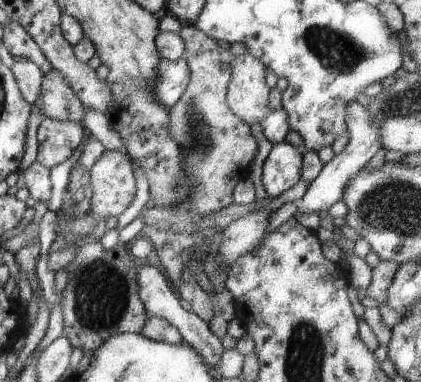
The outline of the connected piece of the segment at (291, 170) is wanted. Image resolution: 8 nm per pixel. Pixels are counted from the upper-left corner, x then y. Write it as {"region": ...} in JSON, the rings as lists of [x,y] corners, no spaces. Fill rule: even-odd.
{"region":[[[286,140],[274,144],[263,163],[262,183],[270,198],[282,195],[301,179],[303,155]]]}

